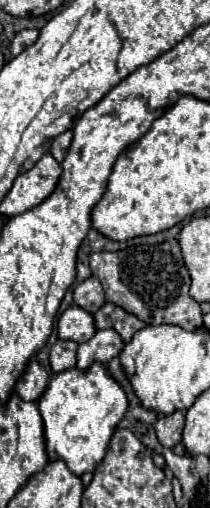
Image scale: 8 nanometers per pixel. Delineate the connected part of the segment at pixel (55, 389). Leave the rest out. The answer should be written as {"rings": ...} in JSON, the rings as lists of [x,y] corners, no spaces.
{"rings":[[[94,362],[86,370],[70,368],[56,374],[38,400],[38,408],[44,420],[48,458],[66,460],[68,468],[78,476],[82,476],[84,472],[92,472],[102,462],[106,444],[110,444],[110,436],[114,434],[118,420],[126,416],[128,406],[130,404],[126,392],[110,376],[106,364]]]}

